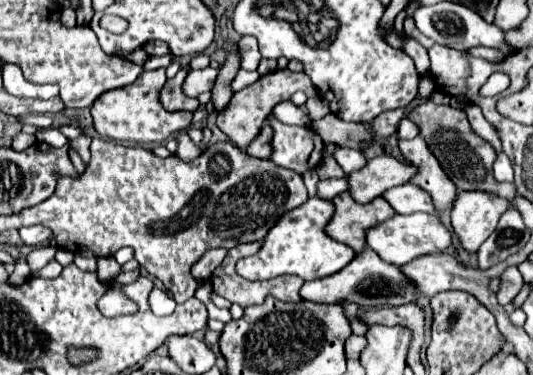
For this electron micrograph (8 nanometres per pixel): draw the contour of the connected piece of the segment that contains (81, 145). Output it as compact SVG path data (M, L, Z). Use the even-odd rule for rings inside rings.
M81 136L81 138L77 138L77 140L71 140L71 148L75 148L75 150L79 152L79 156L81 156L81 160L83 160L85 164L89 164L89 160L91 160L89 144L91 144L91 138L89 138L89 136Z

